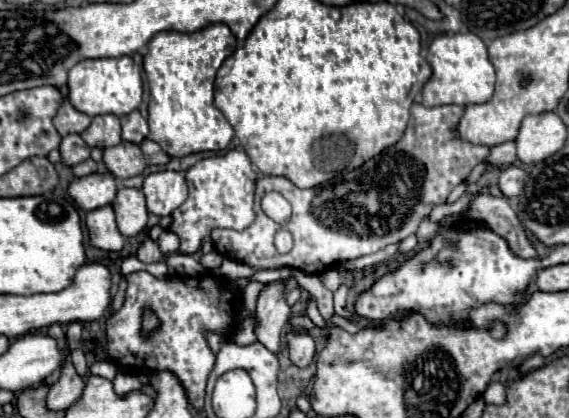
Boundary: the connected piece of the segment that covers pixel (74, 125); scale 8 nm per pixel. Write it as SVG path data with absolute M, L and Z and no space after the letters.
M60 87L60 93L62 93L62 103L60 103L60 109L58 109L58 115L54 117L54 127L58 129L58 133L64 137L64 135L70 135L70 133L82 133L86 131L86 127L90 125L92 117L86 115L86 113L80 113L72 107L72 103L68 101L68 87Z

